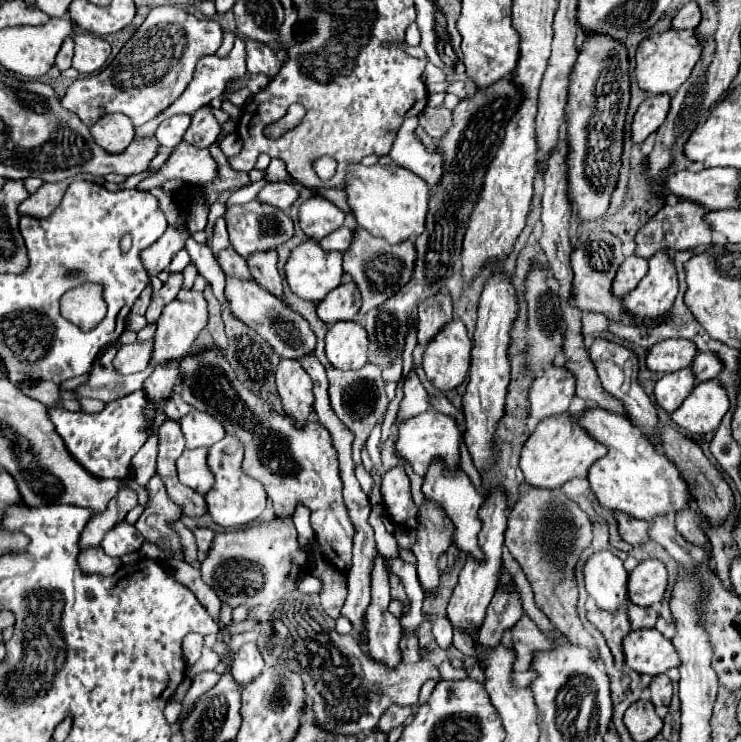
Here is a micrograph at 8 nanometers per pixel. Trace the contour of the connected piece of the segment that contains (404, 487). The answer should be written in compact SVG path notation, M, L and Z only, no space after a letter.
M401 464L383 474L381 494L387 504L387 514L395 524L403 524L407 528L417 526L417 506L411 498L409 478Z

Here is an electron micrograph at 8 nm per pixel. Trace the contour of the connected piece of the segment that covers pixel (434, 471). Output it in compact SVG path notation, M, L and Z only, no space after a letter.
M433 462L431 468L429 468L429 472L427 472L427 476L423 478L421 490L423 490L425 498L439 502L439 504L445 508L445 512L449 514L449 518L453 520L453 524L455 524L453 544L455 544L457 548L465 550L467 554L475 556L477 560L481 560L481 550L479 550L479 546L477 546L477 534L479 534L479 530L481 530L481 522L479 522L479 518L477 518L477 510L479 510L479 506L483 504L483 496L475 490L475 486L473 486L471 480L467 478L467 474L465 474L465 472L455 472L455 474L451 474L451 472L447 472L447 470L443 470L443 466L441 466L439 462Z

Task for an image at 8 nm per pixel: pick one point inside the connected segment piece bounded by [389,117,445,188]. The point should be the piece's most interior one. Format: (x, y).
(408, 152)

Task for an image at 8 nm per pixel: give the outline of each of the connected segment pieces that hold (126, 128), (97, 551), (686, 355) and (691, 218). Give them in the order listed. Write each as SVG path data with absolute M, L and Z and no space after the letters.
M107 114L91 126L95 142L111 154L123 152L135 138L135 126L123 114Z
M91 548L79 554L79 568L83 574L101 574L113 576L121 566L121 560L115 560L103 552L103 548Z
M663 340L649 350L647 366L657 374L667 374L691 366L695 356L697 348L691 340Z
M677 200L677 202L669 202L661 208L661 212L657 212L649 222L647 226L643 226L639 232L637 232L637 250L635 254L641 256L641 258L651 258L657 250L667 250L671 254L679 252L679 250L699 250L703 246L709 246L711 244L711 224L705 220L707 216L707 208L703 208L701 204L697 202L691 202L691 200Z

